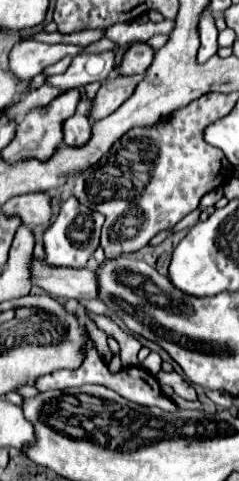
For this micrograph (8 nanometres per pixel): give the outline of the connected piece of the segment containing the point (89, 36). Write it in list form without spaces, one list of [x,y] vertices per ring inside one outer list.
[[[84,30],[70,35],[62,35],[56,31],[54,34],[50,32],[40,32],[34,36],[34,40],[40,40],[40,42],[50,42],[50,44],[62,43],[62,44],[74,44],[81,46],[88,46],[105,37],[105,32],[101,30]]]

